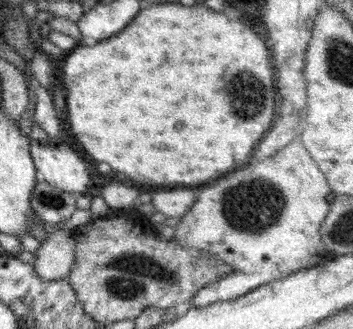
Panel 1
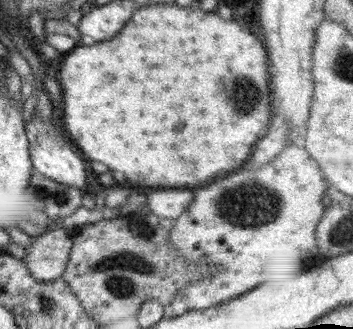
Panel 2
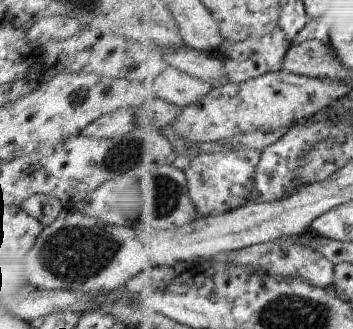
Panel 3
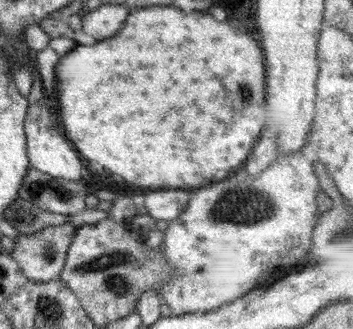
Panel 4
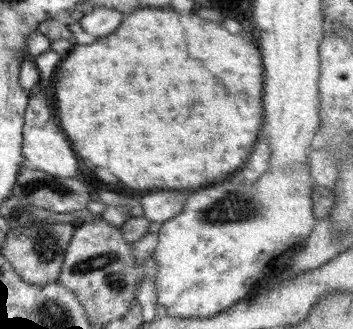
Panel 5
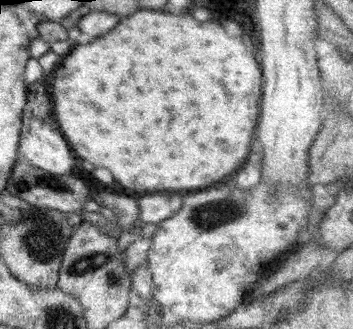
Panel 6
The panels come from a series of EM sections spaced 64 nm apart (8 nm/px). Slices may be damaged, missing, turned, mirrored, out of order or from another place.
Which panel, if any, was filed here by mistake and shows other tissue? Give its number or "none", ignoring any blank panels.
3

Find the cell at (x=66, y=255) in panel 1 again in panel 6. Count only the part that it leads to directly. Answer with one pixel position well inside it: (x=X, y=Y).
(x=33, y=249)

